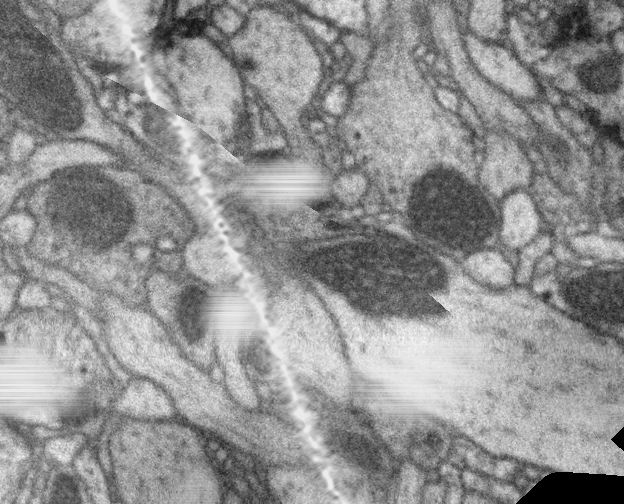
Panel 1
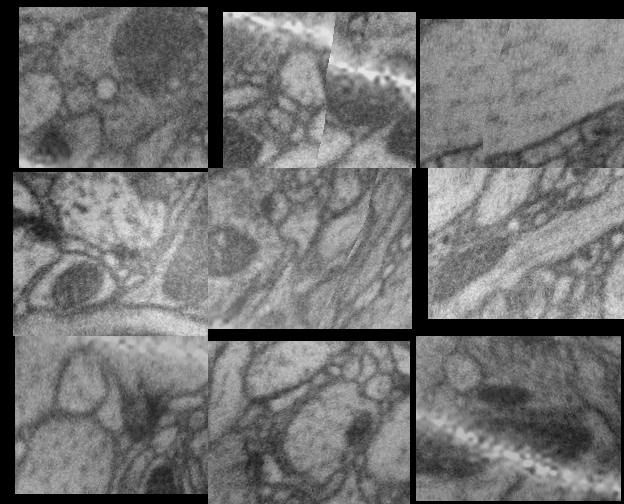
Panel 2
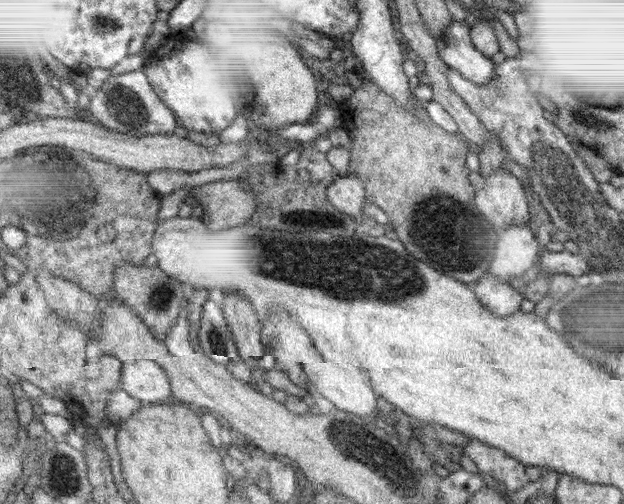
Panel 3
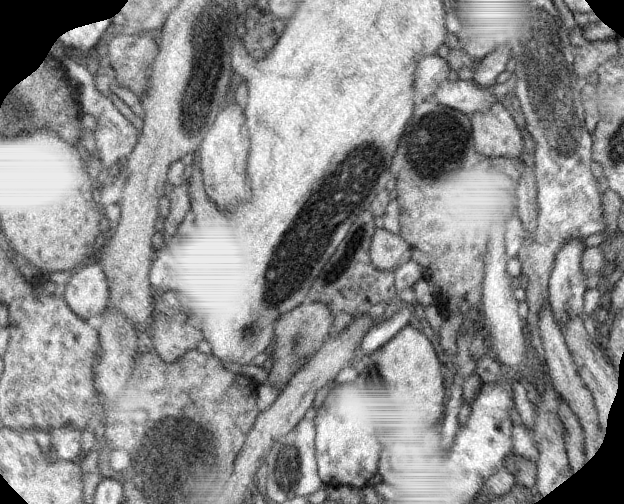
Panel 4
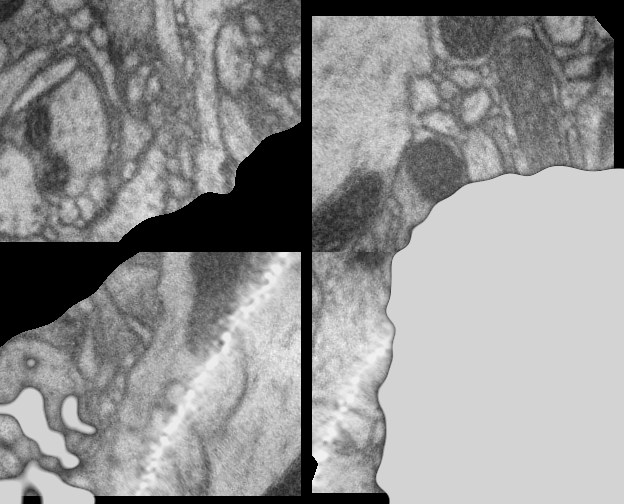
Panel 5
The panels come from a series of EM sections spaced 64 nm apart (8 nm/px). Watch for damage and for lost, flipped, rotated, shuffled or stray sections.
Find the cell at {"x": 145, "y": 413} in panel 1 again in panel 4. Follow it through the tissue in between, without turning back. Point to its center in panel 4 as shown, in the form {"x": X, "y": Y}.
{"x": 88, "y": 290}

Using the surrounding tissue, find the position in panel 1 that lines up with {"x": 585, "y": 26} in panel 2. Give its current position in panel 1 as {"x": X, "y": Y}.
{"x": 456, "y": 334}

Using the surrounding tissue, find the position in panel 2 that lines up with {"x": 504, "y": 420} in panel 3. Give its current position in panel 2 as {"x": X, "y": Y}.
{"x": 542, "y": 109}

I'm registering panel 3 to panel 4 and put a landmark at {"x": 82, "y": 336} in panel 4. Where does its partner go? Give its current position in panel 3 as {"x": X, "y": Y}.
{"x": 73, "y": 347}

